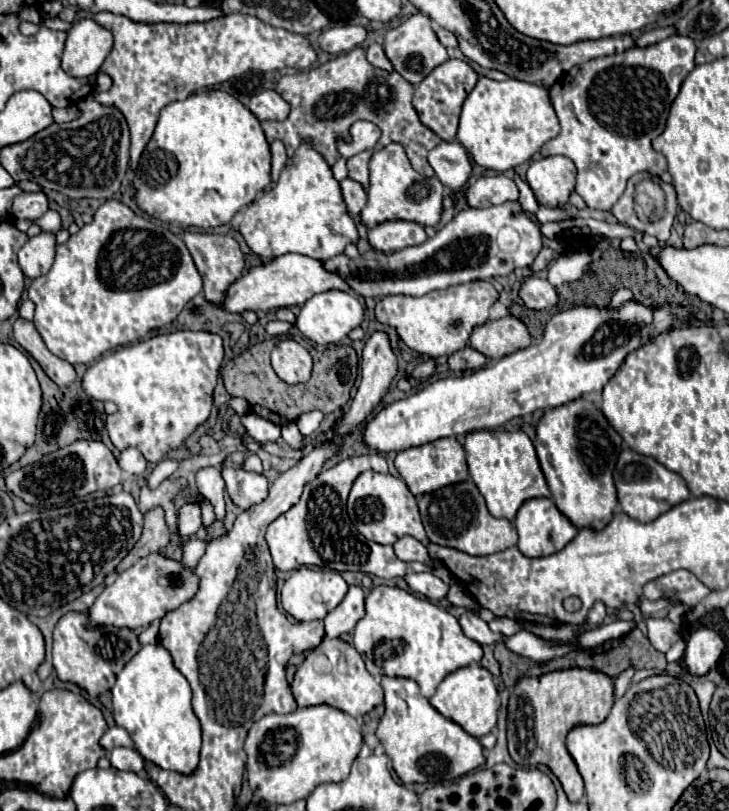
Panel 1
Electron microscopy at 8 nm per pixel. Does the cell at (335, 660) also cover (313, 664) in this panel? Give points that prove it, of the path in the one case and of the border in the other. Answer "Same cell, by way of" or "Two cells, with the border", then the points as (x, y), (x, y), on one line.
Same cell, by way of (322, 665)

